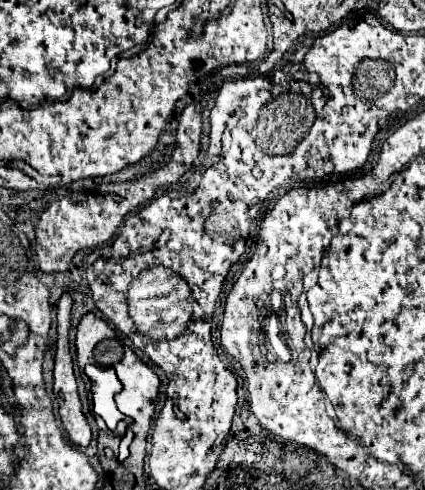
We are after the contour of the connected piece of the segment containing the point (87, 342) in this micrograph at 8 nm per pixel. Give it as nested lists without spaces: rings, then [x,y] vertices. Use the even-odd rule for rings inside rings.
[[[86,313],[86,315],[80,319],[78,327],[76,327],[76,361],[78,361],[80,369],[84,367],[84,363],[90,363],[90,361],[92,361],[90,347],[92,347],[96,341],[116,337],[116,332],[104,319],[96,317],[94,313]]]

